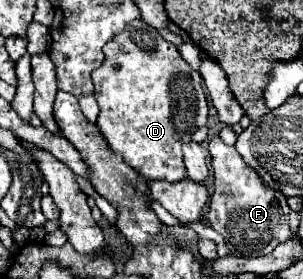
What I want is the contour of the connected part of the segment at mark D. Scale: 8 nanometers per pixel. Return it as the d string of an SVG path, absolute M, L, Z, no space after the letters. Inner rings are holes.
M142 19L130 21L124 33L118 33L108 45L104 45L104 63L96 71L92 71L94 81L94 97L100 105L100 115L96 125L106 137L112 151L120 153L128 165L132 165L138 173L142 173L148 181L166 179L170 183L186 177L184 161L182 161L182 145L190 141L192 133L206 125L208 119L208 103L202 89L202 77L194 71L178 53L178 49L164 41L160 33L146 25Z

